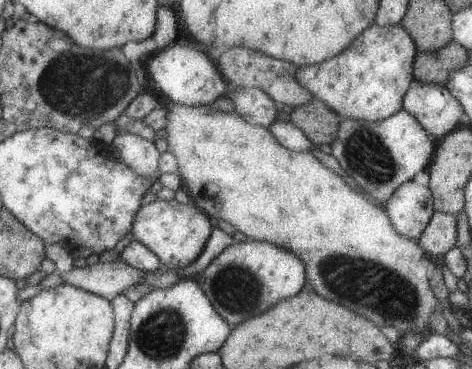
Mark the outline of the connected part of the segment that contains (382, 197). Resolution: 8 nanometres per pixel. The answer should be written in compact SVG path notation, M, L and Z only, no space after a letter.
M404 109L382 121L341 120L338 139L330 145L347 175L383 207L403 183L413 181L420 170L427 171L437 151L437 140Z

